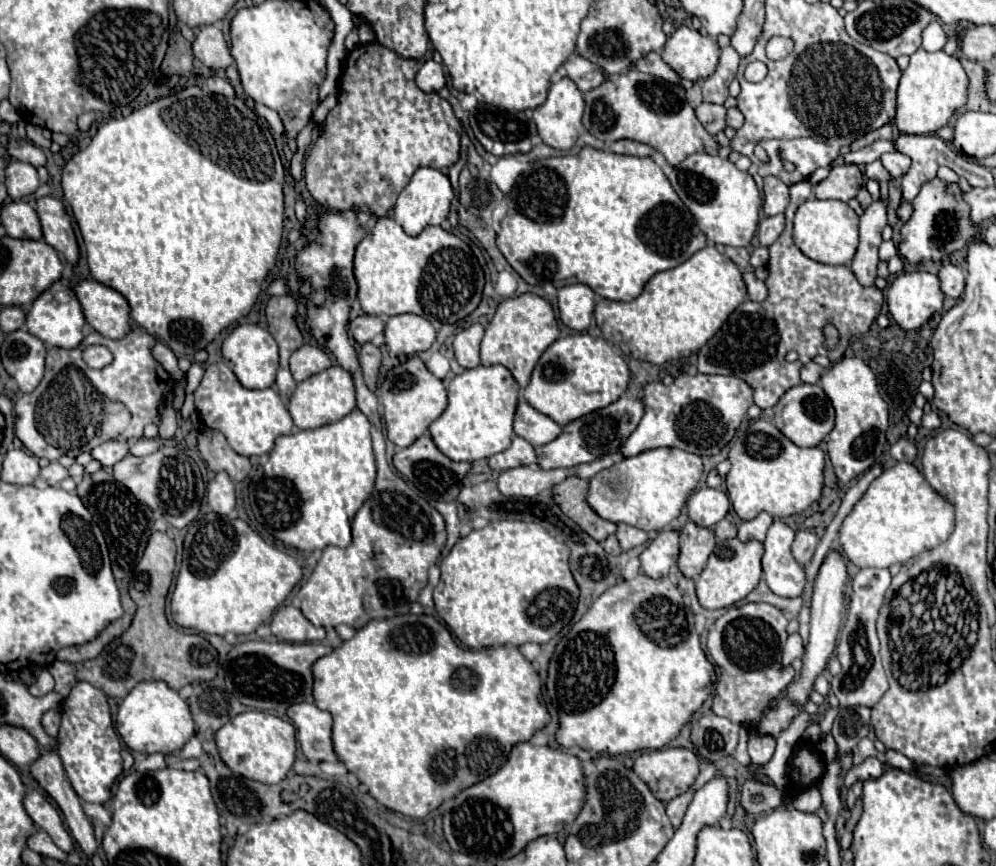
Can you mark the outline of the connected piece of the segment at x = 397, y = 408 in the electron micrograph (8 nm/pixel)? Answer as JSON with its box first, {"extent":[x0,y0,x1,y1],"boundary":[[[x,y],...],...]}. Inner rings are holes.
{"extent":[375,356,447,448],"boundary":[[[413,356],[407,362],[393,366],[387,372],[385,380],[377,384],[375,392],[377,392],[379,402],[383,404],[383,420],[387,426],[387,438],[395,446],[401,446],[401,448],[413,444],[421,434],[425,434],[429,424],[437,420],[447,408],[447,394],[445,394],[443,382],[425,368],[419,356]]]}

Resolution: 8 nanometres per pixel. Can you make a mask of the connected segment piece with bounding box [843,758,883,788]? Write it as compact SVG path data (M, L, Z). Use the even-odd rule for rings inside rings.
M867 758L863 764L853 766L853 768L845 774L843 784L845 784L847 788L851 788L855 782L875 780L875 778L879 778L881 774L883 774L883 764L881 764L881 760L877 760L877 758Z

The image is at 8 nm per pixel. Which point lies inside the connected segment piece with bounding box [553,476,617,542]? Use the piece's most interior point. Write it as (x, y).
(570, 495)

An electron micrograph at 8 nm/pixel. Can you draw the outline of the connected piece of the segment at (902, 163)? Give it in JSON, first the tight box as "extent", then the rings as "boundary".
{"extent":[881,152,911,178],"boundary":[[[901,152],[883,154],[883,156],[881,156],[881,162],[883,162],[885,170],[887,170],[893,178],[901,178],[901,176],[909,170],[909,166],[911,166],[911,160],[909,160],[905,154],[901,154]]]}

